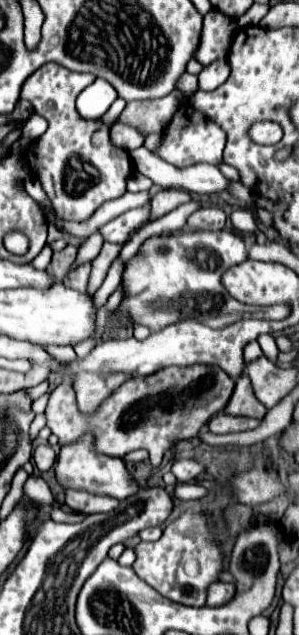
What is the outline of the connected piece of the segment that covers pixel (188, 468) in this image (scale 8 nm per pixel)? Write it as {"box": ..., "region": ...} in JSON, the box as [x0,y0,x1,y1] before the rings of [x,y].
{"box":[172,459,204,483],"region":[[[180,459],[172,465],[172,473],[176,475],[178,483],[188,483],[188,481],[194,481],[196,475],[200,475],[204,471],[204,467],[194,461],[194,459]]]}

